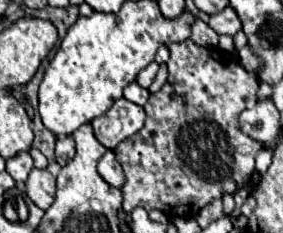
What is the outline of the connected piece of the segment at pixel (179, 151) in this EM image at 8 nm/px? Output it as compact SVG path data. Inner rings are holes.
M192 40L174 42L168 60L168 80L166 84L148 98L144 104L146 124L132 138L126 138L116 146L114 154L122 164L126 174L126 184L122 186L124 212L130 214L132 208L144 206L146 210L162 210L168 216L198 216L198 212L222 194L232 194L240 182L254 172L256 154L264 148L262 142L246 136L240 130L238 114L256 104L258 80L256 74L246 72L234 56L220 54L218 50L196 46Z

